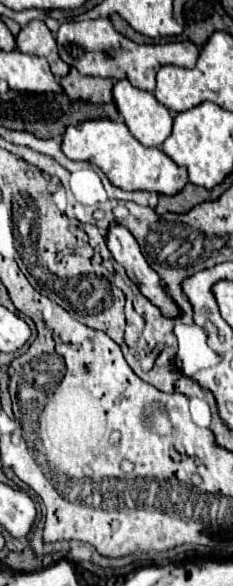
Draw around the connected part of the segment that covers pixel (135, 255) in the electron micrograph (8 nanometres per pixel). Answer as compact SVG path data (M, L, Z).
M110 223L106 243L112 257L126 269L128 277L138 285L140 293L148 297L156 307L160 307L162 313L166 313L166 317L176 317L178 307L170 301L170 297L166 297L164 287L158 285L160 277L144 259L132 233L120 223Z

